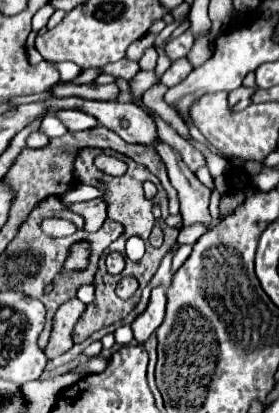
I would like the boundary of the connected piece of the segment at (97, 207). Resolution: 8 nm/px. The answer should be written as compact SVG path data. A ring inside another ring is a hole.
M89 200L89 202L79 202L79 204L73 204L71 210L79 216L85 218L85 228L89 232L95 232L99 230L99 226L103 226L105 218L107 218L107 212L105 212L105 202L103 200Z

